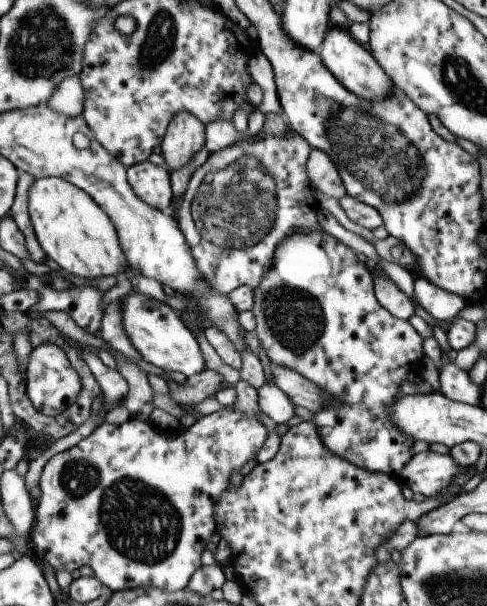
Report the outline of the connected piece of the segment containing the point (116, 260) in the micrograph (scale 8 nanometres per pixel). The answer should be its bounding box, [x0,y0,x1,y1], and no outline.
[30,177,130,281]

